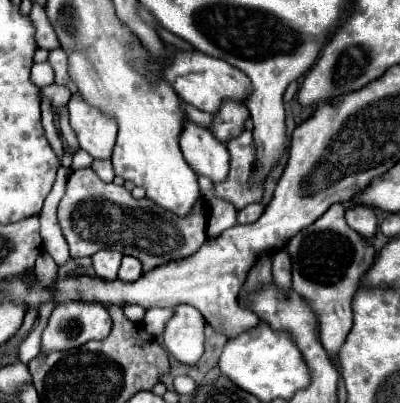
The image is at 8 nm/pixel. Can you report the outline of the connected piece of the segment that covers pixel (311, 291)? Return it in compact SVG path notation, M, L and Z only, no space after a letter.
M333 204L311 226L295 234L287 242L285 250L293 262L293 290L301 294L317 312L321 322L321 344L329 356L337 358L353 324L353 296L359 288L361 276L375 260L375 248L367 238L347 226L343 208Z

